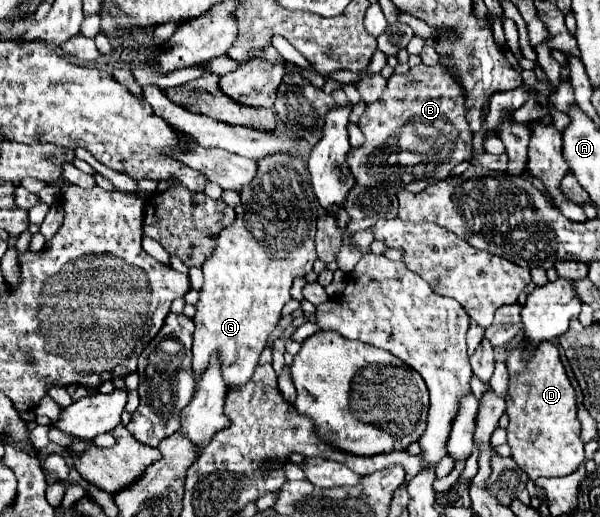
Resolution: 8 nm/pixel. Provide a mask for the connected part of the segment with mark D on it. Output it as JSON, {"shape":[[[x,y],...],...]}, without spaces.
{"shape":[[[544,342],[538,346],[536,354],[524,362],[520,356],[520,348],[512,350],[506,360],[510,382],[508,382],[508,444],[512,448],[512,458],[516,464],[528,474],[530,480],[540,476],[566,476],[572,474],[584,462],[584,442],[580,438],[580,420],[578,420],[578,406],[576,406],[576,392],[570,384],[570,378],[560,362],[558,348],[552,342]]]}

